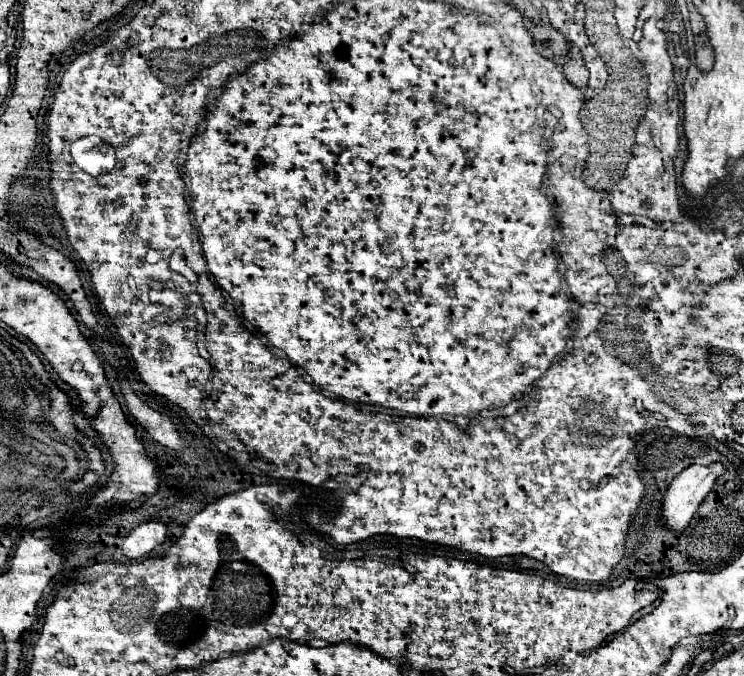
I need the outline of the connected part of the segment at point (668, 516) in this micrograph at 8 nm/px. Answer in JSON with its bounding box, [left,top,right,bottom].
[663,466,715,532]

